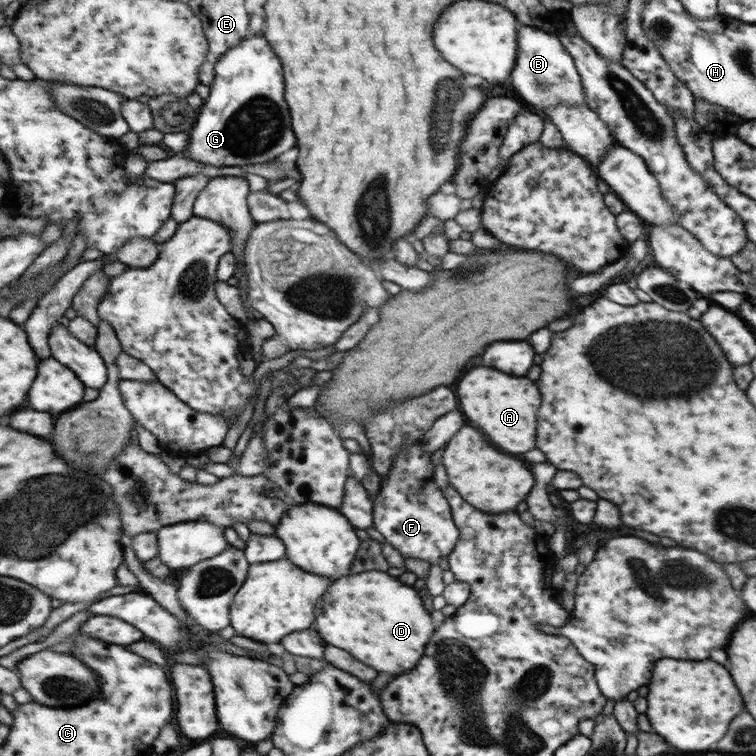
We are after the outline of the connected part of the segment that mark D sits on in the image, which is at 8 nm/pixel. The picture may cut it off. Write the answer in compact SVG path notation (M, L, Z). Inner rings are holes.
M373 570L335 580L315 608L315 616L317 630L329 646L337 646L373 670L387 674L415 668L433 634L431 618L415 590L385 572Z

